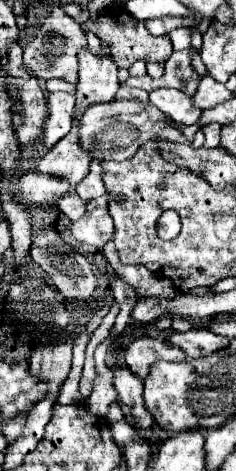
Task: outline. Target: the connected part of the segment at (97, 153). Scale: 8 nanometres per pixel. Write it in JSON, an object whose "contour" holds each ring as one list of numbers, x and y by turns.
{"contour":[[115,100,111,104,97,104,81,118,81,146,89,150,97,160,129,160,139,150,139,146,157,138,189,144,189,138,179,128,175,128,169,116,165,116,153,104,143,104,137,100]]}

